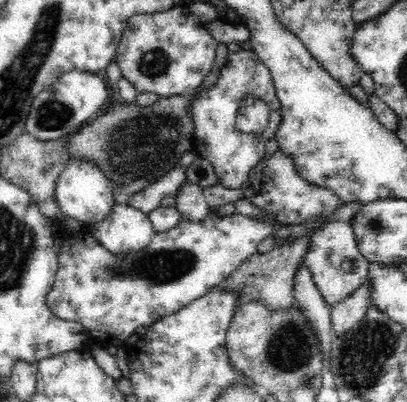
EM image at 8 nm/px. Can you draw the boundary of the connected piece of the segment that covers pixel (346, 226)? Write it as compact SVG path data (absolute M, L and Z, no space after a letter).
M334 221L321 226L309 241L304 265L309 268L317 289L332 308L345 301L367 281L369 261L358 251L357 240L351 222Z

